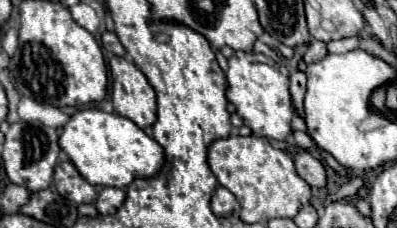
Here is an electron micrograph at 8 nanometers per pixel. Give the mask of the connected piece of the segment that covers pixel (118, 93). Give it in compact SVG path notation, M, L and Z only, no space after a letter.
M113 56L113 106L115 112L133 120L139 128L147 128L157 120L157 96L147 76L127 58Z

